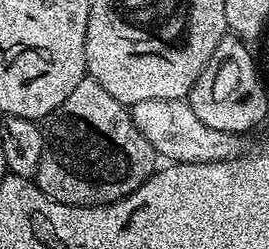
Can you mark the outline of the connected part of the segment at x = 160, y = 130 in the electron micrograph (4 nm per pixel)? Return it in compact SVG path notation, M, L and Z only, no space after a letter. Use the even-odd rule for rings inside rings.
M142 100L130 108L132 120L138 132L150 140L157 155L169 163L178 162L221 162L238 158L242 153L241 135L230 132L218 132L218 128L206 128L198 116L188 107L187 101L174 100Z

